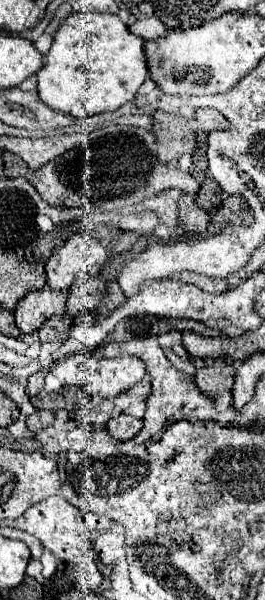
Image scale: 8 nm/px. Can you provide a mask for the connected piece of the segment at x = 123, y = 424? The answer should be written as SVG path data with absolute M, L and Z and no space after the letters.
M118 414L108 420L106 428L108 428L110 436L116 440L130 440L142 430L142 420L126 416L126 414Z

